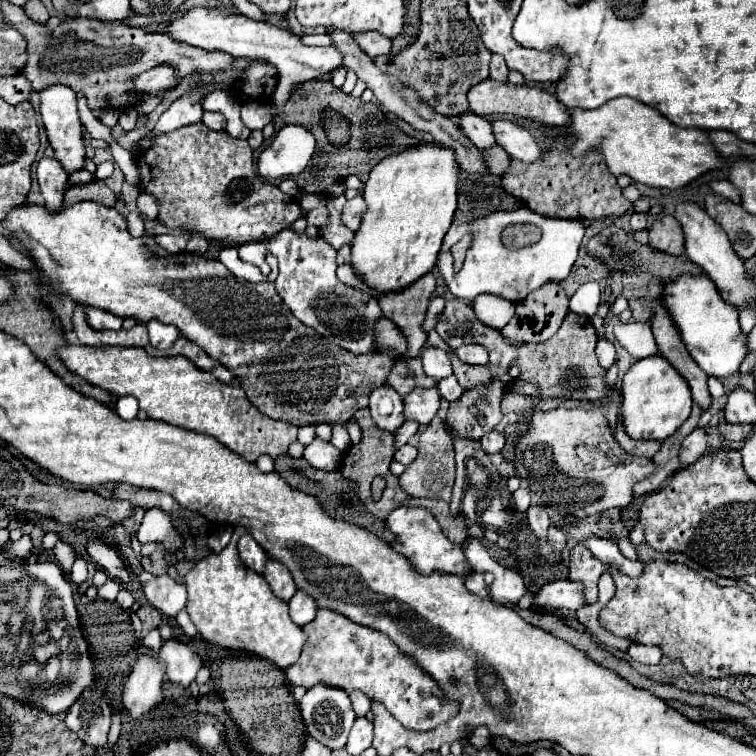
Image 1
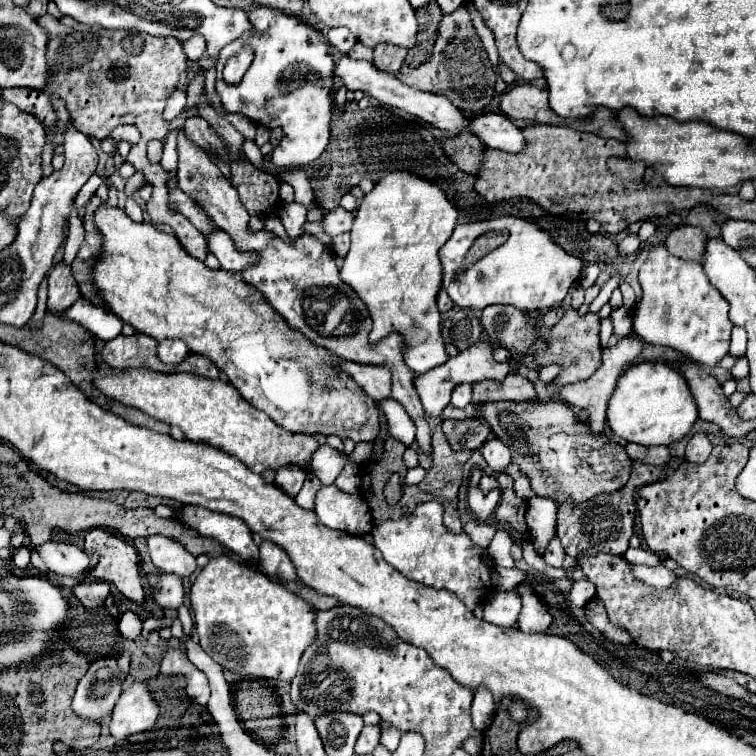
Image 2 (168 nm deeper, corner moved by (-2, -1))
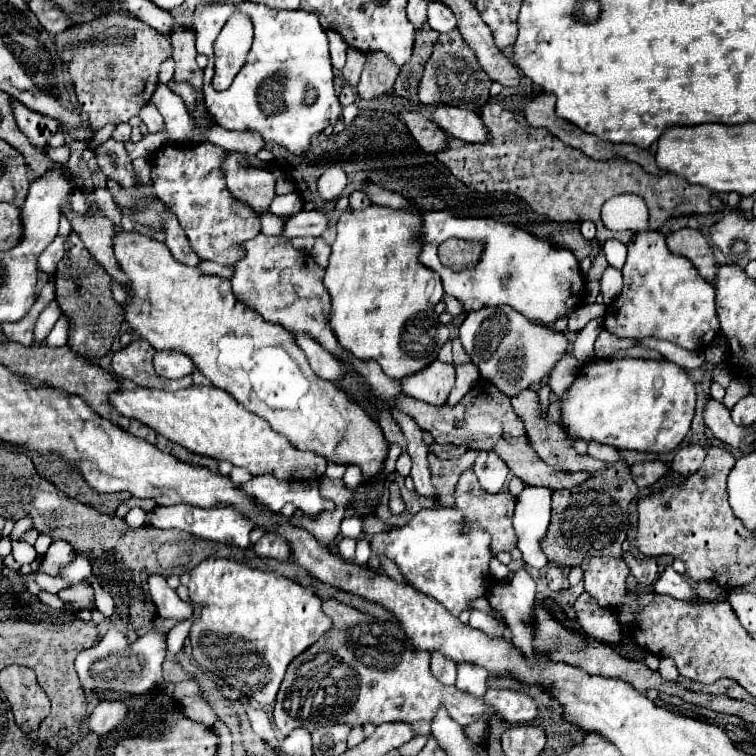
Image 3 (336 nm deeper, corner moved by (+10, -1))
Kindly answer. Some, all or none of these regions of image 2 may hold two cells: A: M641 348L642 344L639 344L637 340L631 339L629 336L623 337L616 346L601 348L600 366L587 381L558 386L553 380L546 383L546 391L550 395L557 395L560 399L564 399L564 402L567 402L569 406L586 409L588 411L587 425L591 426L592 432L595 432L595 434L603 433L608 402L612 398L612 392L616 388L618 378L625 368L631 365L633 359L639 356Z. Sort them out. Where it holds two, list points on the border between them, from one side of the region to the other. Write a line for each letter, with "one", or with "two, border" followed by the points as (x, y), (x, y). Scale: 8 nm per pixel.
A: one

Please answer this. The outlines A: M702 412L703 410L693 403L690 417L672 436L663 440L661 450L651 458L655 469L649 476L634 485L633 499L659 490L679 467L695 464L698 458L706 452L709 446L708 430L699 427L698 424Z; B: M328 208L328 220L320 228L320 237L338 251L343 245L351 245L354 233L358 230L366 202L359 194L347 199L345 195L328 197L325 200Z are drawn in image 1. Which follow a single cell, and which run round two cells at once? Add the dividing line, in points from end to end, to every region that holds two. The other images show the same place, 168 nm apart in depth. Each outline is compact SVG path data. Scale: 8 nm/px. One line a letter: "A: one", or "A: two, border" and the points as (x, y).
A: two, border (698, 427), (680, 444), (678, 459), (682, 465)
B: two, border (347, 199), (342, 206), (340, 220), (354, 232)

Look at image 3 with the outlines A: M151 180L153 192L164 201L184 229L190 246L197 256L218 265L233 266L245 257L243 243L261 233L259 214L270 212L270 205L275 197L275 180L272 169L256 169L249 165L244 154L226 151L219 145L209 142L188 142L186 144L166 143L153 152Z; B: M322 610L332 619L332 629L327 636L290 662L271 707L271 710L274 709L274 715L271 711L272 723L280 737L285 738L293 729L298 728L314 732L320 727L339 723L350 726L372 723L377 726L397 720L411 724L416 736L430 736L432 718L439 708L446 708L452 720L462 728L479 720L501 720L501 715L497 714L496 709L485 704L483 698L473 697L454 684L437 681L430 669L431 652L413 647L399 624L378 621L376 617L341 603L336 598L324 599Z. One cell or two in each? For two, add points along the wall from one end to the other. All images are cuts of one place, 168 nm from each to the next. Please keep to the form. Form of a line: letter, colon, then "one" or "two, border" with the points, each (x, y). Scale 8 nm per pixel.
A: two, border (228, 151), (222, 164), (227, 189), (236, 199), (245, 203), (258, 214)
B: one

